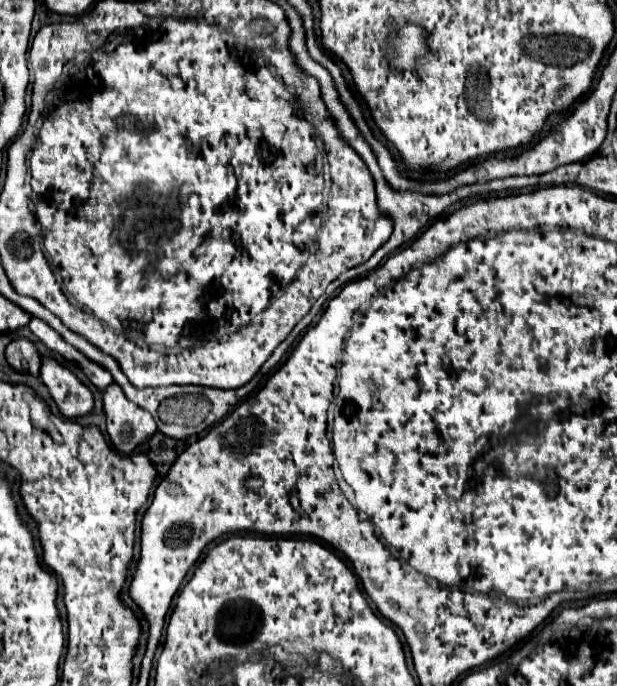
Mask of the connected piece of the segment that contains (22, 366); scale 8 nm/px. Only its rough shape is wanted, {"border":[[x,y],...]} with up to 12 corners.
{"border":[[28,338],[6,346],[6,360],[14,370],[32,376],[40,372],[40,354]]}

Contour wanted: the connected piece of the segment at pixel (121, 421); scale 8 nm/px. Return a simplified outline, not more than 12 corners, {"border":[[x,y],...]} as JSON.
{"border":[[116,382],[104,392],[108,434],[130,454],[156,432]]}

